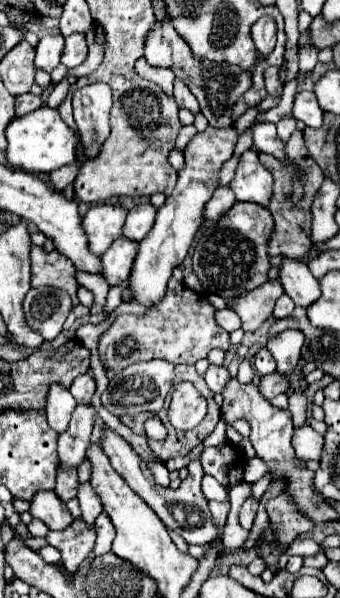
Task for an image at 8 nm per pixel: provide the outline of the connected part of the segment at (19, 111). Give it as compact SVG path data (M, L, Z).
M32 93L16 97L16 115L26 115L38 107L40 107L40 97L36 97Z

